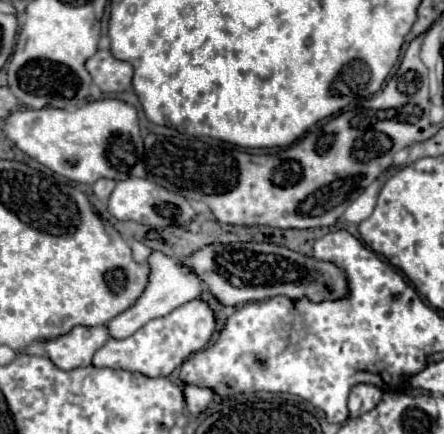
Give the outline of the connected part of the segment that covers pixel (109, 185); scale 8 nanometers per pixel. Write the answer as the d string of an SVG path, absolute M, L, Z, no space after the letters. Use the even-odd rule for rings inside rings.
M100 179L92 185L92 191L98 199L108 199L110 191L114 191L114 187L116 187L116 183L112 179Z

